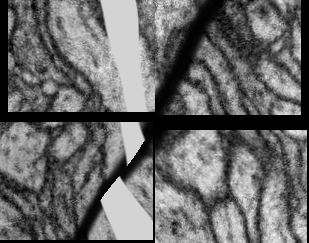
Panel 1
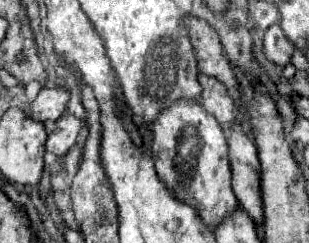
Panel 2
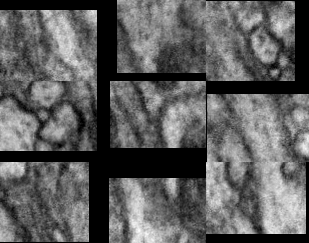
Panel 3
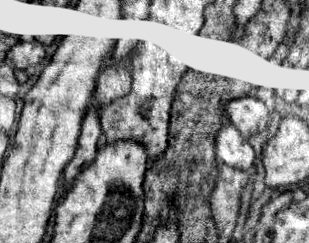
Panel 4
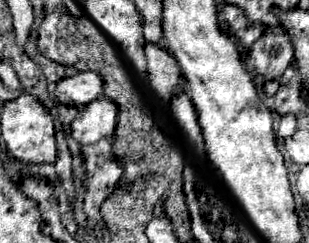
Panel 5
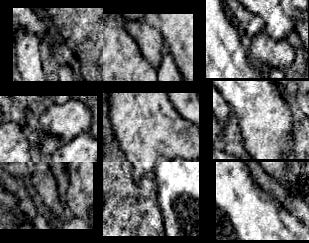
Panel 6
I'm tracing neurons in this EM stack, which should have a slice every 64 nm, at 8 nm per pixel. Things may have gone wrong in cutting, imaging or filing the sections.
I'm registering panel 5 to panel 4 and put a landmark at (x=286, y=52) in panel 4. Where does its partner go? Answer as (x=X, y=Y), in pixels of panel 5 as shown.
(x=37, y=57)

